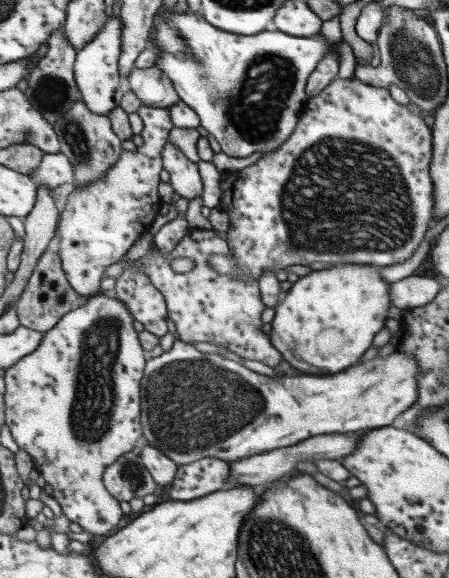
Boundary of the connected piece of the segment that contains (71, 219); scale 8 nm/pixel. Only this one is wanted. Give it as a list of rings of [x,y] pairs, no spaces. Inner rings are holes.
[[[143,105],[137,112],[143,120],[143,145],[135,152],[123,152],[110,172],[90,185],[74,189],[58,231],[60,258],[69,282],[85,297],[99,293],[105,270],[119,263],[131,246],[151,228],[161,210],[159,184],[163,172],[163,149],[174,128],[170,110]]]

